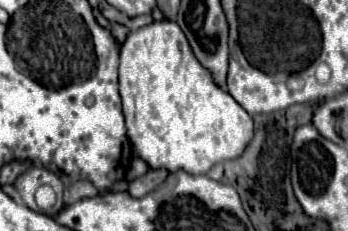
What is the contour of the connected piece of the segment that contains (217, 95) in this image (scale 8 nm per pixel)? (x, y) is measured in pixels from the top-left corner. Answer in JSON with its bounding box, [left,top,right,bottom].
[118,21,252,173]

